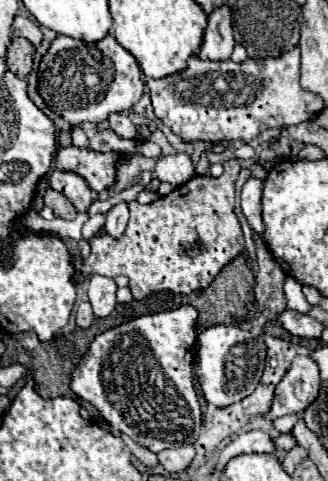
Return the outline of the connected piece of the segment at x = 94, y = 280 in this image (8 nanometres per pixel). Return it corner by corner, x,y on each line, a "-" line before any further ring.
94,274
90,278
90,288
88,288
88,300
94,308
96,316
108,316
114,306
116,306
116,282
114,278
106,278
106,276
98,276

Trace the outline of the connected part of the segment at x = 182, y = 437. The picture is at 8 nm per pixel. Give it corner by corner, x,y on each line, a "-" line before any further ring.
180,306
102,332
76,366
70,388
90,402
114,430
128,434
152,452
194,444
202,424
192,380
196,318
196,308

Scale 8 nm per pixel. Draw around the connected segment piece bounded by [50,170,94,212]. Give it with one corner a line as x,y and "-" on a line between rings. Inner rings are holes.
54,170
50,176
50,186
58,192
62,192
78,212
88,212
92,204
92,190
88,188
86,180
74,172
60,172

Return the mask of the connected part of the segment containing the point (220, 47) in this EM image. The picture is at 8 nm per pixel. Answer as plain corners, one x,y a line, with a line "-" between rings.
222,6
208,16
208,26
204,32
202,46
198,50
198,58
202,60
228,60
234,50
234,32
232,32
232,16
230,8

